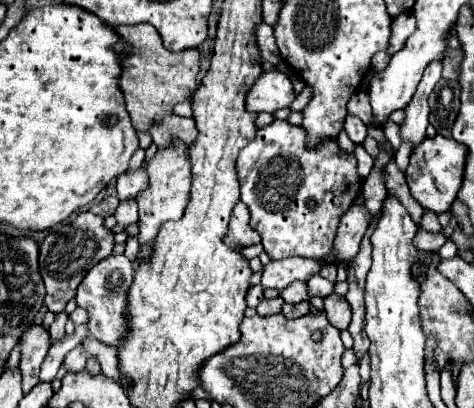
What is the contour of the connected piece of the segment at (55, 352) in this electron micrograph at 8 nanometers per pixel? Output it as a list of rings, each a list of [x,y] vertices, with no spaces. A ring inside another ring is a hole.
[[[78,326],[72,336],[64,336],[60,342],[52,344],[50,350],[48,350],[48,356],[46,356],[44,364],[42,364],[42,368],[40,368],[40,382],[52,382],[52,380],[56,378],[56,372],[58,372],[64,356],[66,356],[72,348],[76,348],[86,336],[88,336],[86,326]]]

